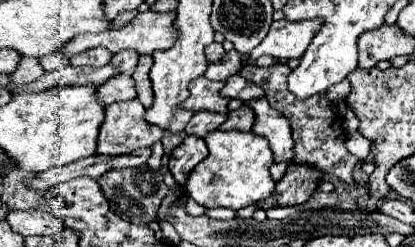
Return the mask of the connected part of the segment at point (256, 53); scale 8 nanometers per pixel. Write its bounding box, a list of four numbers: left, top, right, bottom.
[249,18,319,62]

